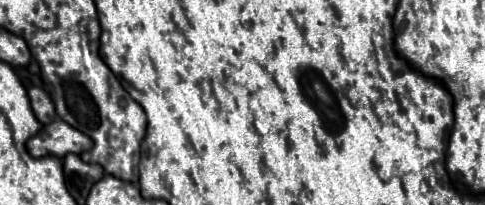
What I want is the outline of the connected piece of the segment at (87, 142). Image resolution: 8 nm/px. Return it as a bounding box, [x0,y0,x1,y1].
[27,120,93,158]

